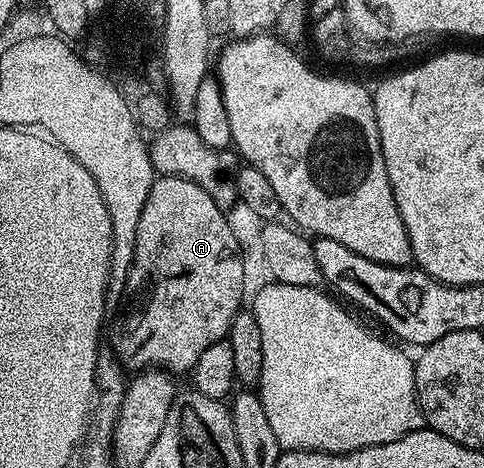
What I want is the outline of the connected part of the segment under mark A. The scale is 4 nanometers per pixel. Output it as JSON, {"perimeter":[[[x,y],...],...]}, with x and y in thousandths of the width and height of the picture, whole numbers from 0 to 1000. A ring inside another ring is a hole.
{"perimeter":[[[326,374],[320,380],[302,412],[302,427],[289,455],[289,481],[281,481],[281,532],[273,549],[273,575],[264,575],[264,600],[256,609],[256,637],[250,641],[252,675],[244,682],[244,701],[236,707],[236,750],[242,774],[254,786],[260,784],[269,797],[283,797],[304,788],[333,788],[353,797],[366,793],[399,795],[405,771],[413,754],[421,754],[434,737],[446,737],[448,731],[465,726],[475,709],[483,679],[492,673],[496,658],[502,654],[500,620],[502,611],[502,568],[498,564],[498,541],[479,496],[473,489],[473,476],[467,470],[461,444],[438,429],[438,421],[413,395],[388,387],[380,378],[362,374]]]}

